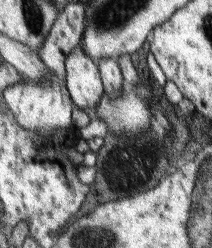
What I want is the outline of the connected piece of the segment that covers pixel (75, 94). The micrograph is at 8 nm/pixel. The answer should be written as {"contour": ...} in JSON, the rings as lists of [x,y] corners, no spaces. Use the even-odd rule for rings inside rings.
{"contour":[[[75,46],[69,54],[65,54],[63,66],[65,88],[71,96],[71,102],[79,108],[93,108],[105,92],[95,60],[87,58],[81,46]]]}

